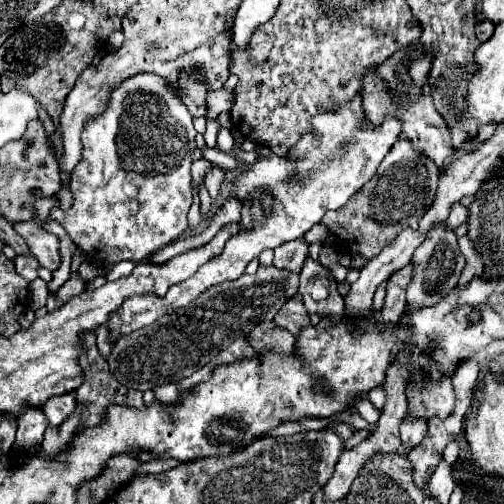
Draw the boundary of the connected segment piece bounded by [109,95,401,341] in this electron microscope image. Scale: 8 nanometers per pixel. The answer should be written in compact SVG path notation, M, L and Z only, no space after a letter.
M355 95L349 103L341 105L335 111L315 115L311 123L317 133L303 135L301 141L291 149L289 159L281 159L275 153L271 153L269 157L259 157L257 163L253 163L249 169L243 169L241 175L235 179L233 197L237 197L241 203L247 195L251 199L261 199L261 189L265 187L271 191L275 203L271 213L263 213L263 225L253 225L251 231L241 227L241 231L225 243L225 249L219 257L213 257L209 263L199 267L199 271L187 281L171 285L165 297L135 295L125 299L123 307L115 311L115 315L111 315L109 341L115 341L119 335L127 335L145 325L151 325L165 313L173 313L189 305L213 285L239 279L245 273L247 263L263 249L275 249L307 233L315 223L321 221L325 211L343 207L349 197L355 195L355 191L359 191L375 175L379 163L389 153L401 133L401 121L397 119L387 119L381 127L373 127L369 121L365 121L365 113L361 109L361 95Z

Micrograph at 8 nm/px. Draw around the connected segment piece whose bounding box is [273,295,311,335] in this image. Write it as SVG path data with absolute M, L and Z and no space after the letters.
M297 295L297 297L289 299L289 301L279 309L279 313L275 315L273 321L275 321L279 327L285 327L285 329L291 331L293 335L297 335L297 331L299 331L301 327L305 327L307 323L311 323L311 321L309 321L309 313L307 313L307 309L305 309L305 305L303 305L303 297Z

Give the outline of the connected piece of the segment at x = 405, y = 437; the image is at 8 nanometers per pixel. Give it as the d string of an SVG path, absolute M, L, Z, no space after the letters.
M409 419L401 425L401 441L403 441L403 447L405 447L405 455L423 441L427 433L427 421L415 421L415 419Z

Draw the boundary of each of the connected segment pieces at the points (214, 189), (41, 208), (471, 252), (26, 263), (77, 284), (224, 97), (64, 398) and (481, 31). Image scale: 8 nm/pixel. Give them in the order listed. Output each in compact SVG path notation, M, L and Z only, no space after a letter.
M215 165L211 171L208 171L205 175L204 184L208 190L212 204L215 203L219 194L220 186L225 179L225 173L222 168Z
M53 195L53 197L43 197L43 199L37 199L33 203L33 209L35 209L35 219L39 223L47 221L49 219L49 213L53 207L59 207L59 199Z
M461 237L459 239L459 247L461 247L461 253L465 255L465 269L461 273L461 279L459 279L459 287L465 287L475 275L481 275L485 271L483 267L483 259L479 259L479 255L475 255L475 247L471 247L471 241L467 237Z
M17 255L17 257L15 257L15 271L17 271L23 279L27 279L29 283L37 279L37 269L39 269L39 261L37 261L33 255L29 255L29 257Z
M71 275L71 279L57 291L57 297L65 303L65 301L69 301L71 297L75 297L75 295L79 295L79 293L83 293L83 289L85 289L85 283L83 283L83 279L81 277L75 277L75 275Z
M211 91L207 97L207 117L209 119L217 119L221 113L229 113L231 111L231 101L233 101L233 91Z
M65 393L47 399L43 403L43 413L49 417L49 425L61 425L73 411L75 411L75 393Z
M479 23L475 25L475 35L479 39L479 43L485 43L491 35L493 35L495 25L493 23Z

